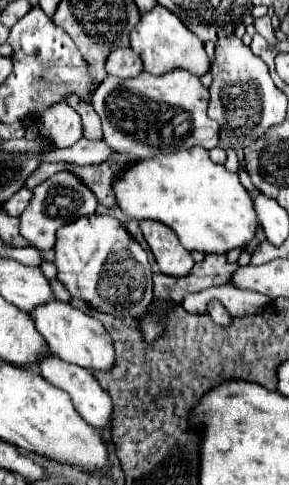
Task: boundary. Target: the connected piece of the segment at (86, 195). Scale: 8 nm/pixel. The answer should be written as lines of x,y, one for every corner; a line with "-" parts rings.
67,170
57,172
33,190
33,198
25,212
21,214
21,236
29,240
29,244
35,246
37,250
51,250
55,246
57,228
77,220
79,216
93,214
97,204
99,202
95,200
95,194
79,180
79,176

